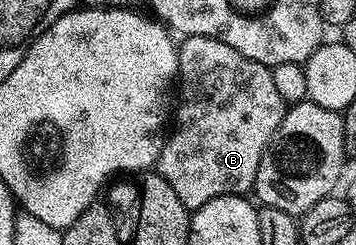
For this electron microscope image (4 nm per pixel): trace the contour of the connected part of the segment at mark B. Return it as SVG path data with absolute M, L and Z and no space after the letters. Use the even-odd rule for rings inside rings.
M187 35L180 40L177 47L177 74L175 83L181 86L181 92L177 95L177 112L172 112L171 127L173 123L173 132L164 136L161 144L161 152L155 164L156 174L161 175L167 181L167 185L171 185L171 189L175 189L175 197L179 197L179 201L183 201L185 210L192 213L200 209L207 201L211 201L215 197L223 197L224 195L243 195L248 196L253 191L253 182L259 173L259 161L263 157L263 153L267 149L267 145L271 141L271 137L275 133L275 129L279 125L279 121L283 121L287 105L283 101L283 97L279 97L279 92L275 90L275 81L271 78L271 70L265 64L259 61L251 61L251 57L243 57L237 50L225 42L221 42L215 38L203 37L202 35Z

